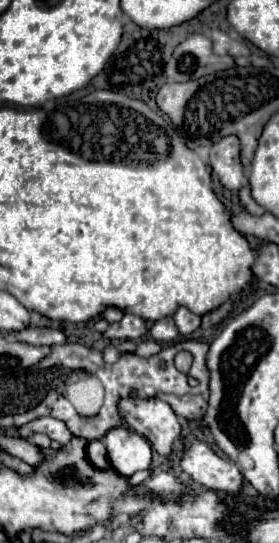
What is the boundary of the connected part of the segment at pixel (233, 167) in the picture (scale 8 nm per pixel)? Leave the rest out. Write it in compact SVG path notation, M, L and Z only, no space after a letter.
M226 136L212 146L210 166L228 190L240 190L248 184L240 158L240 140L236 136Z

